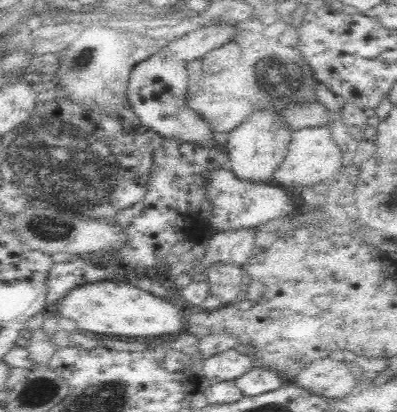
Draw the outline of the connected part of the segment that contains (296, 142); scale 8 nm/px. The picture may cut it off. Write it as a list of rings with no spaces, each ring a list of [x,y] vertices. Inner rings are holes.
[[[327,126],[295,130],[288,143],[286,159],[277,167],[271,181],[286,190],[296,192],[304,187],[324,188],[344,168],[341,148],[332,138]]]

